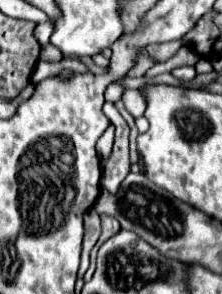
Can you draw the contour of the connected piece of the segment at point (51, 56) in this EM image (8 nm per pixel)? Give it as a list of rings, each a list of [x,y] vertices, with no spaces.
[[[45,46],[42,48],[39,56],[39,60],[43,60],[43,62],[61,62],[63,60],[63,54],[61,54],[61,50],[57,48],[57,46]]]

